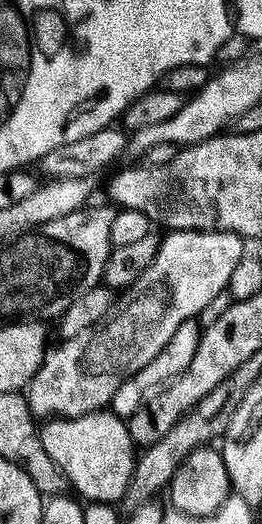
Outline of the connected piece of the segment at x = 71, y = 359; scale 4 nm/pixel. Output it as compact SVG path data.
M169 230L162 237L159 252L155 252L155 260L151 260L147 272L143 272L143 276L126 290L120 291L107 316L103 316L99 324L87 328L87 332L58 341L58 346L46 353L27 387L29 411L34 419L78 418L104 411L112 403L115 388L139 372L139 368L143 368L143 364L147 364L147 360L151 360L167 340L171 340L179 324L194 321L215 296L228 291L231 271L241 258L246 257L245 246L246 239L222 230Z

